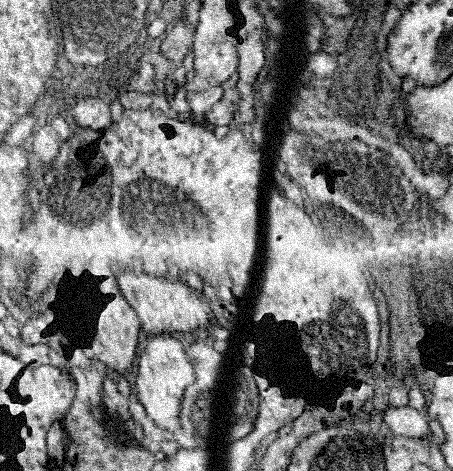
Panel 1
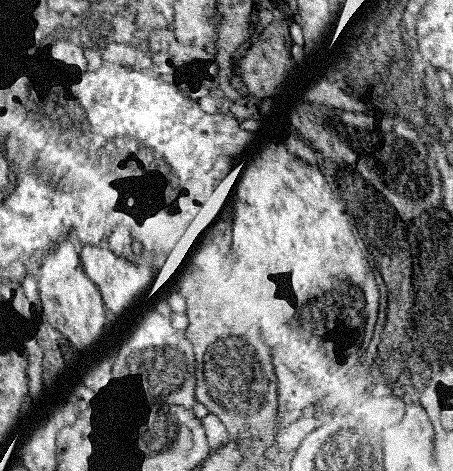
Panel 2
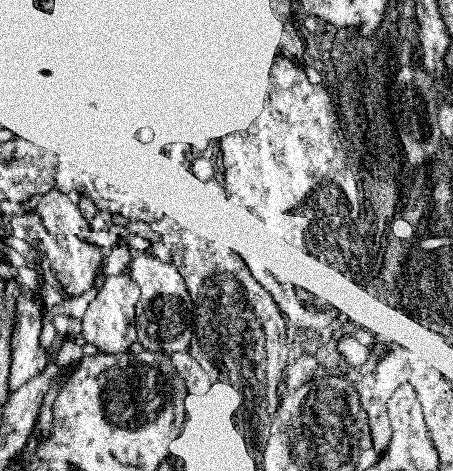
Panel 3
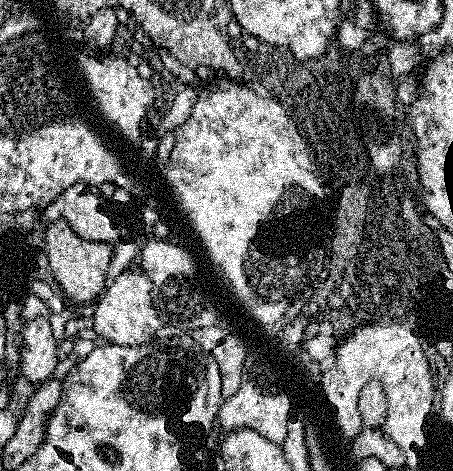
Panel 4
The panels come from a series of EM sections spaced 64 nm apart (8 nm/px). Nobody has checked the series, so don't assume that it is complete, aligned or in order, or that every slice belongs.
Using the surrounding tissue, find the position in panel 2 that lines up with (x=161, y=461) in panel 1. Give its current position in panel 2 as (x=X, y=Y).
(x=85, y=414)

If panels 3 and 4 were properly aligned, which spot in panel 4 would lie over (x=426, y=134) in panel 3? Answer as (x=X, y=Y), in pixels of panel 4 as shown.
(x=387, y=135)

